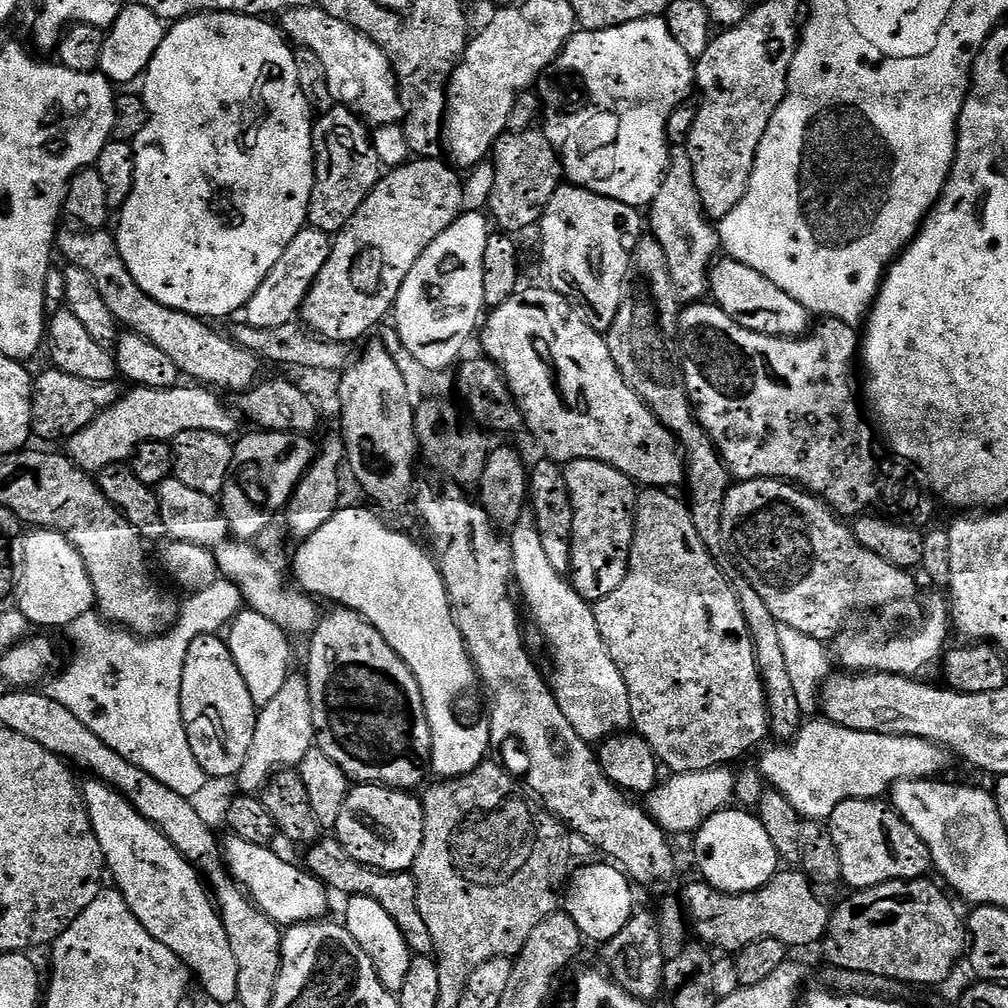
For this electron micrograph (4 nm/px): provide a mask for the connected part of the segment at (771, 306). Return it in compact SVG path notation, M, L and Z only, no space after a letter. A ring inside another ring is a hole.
M720 258L713 263L710 273L710 296L727 316L734 318L734 322L738 322L738 326L746 326L746 330L754 330L754 334L797 337L805 335L814 324L813 313L808 312L806 306L798 302L798 298L790 298L790 294L774 286L774 282L766 278L766 274L760 274L758 270L731 258Z

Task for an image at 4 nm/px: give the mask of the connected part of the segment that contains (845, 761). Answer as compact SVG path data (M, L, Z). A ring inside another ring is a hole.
M827 718L809 719L801 727L796 739L781 743L780 748L772 748L758 761L758 767L765 781L775 791L783 793L785 798L798 810L805 820L827 821L829 816L842 802L847 800L874 800L884 795L898 780L927 780L939 777L940 772L948 768L950 753L941 744L932 740L923 740L917 736L891 736L890 734L874 734L859 732L834 724Z

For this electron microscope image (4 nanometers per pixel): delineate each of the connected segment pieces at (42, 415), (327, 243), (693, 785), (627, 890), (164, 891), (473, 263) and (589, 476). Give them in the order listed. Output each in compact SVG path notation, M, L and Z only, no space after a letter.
M55 366L49 369L49 372L37 375L32 386L32 430L44 440L63 441L78 434L78 430L90 426L98 414L105 412L122 395L119 383L111 380L90 382L86 378L74 378L74 374L61 372Z
M306 226L298 234L294 234L294 242L282 250L282 258L274 262L274 270L266 274L262 286L254 290L250 302L242 309L242 316L247 323L265 328L266 326L286 326L297 319L300 307L304 305L306 294L312 283L322 274L322 266L330 258L333 237L329 233Z
M728 766L702 770L701 772L682 772L669 775L668 784L661 783L647 793L646 811L665 832L675 834L675 832L695 833L702 827L711 815L718 814L719 811L727 809L733 803L736 794L735 771Z
M603 862L575 869L565 889L564 910L571 914L585 939L605 944L635 915L633 883L617 865Z
M95 778L83 781L82 795L98 846L102 846L104 851L107 871L111 879L112 876L116 879L115 891L123 894L134 918L138 918L138 922L142 922L142 926L146 926L148 933L158 938L162 946L174 950L177 958L188 967L189 973L200 979L210 999L220 1004L235 1005L238 962L234 962L234 950L230 950L220 913L193 861L187 860L145 816L140 816L121 792L104 781Z
M465 211L445 232L438 234L438 238L434 238L434 242L426 246L418 262L414 262L410 274L406 274L406 282L402 282L402 290L398 290L394 309L396 332L400 335L405 350L422 367L429 368L432 372L440 372L443 368L450 367L452 363L455 365L461 359L460 351L467 346L468 339L475 332L477 335L486 312L483 274L490 229L488 229L489 217L484 215L483 211Z
M597 460L567 461L564 477L574 510L570 579L583 600L595 602L614 594L628 573L638 492L627 476L614 466Z

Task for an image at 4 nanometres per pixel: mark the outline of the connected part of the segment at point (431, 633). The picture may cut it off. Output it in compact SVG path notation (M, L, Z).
M341 506L324 526L296 544L296 557L292 560L292 568L296 571L295 583L313 597L325 596L326 599L333 600L333 605L359 612L376 627L382 638L386 638L386 642L400 655L402 662L406 662L422 690L422 702L426 706L426 718L432 731L431 771L436 771L440 778L465 776L485 763L487 756L484 755L492 744L492 736L494 737L494 729L487 719L467 724L456 713L456 703L472 687L477 687L476 665L472 662L464 635L456 624L456 615L452 613L452 604L448 601L448 591L444 579L440 577L437 561L431 555L428 557L423 546L415 544L406 533L387 528L371 512L373 509L368 508Z

